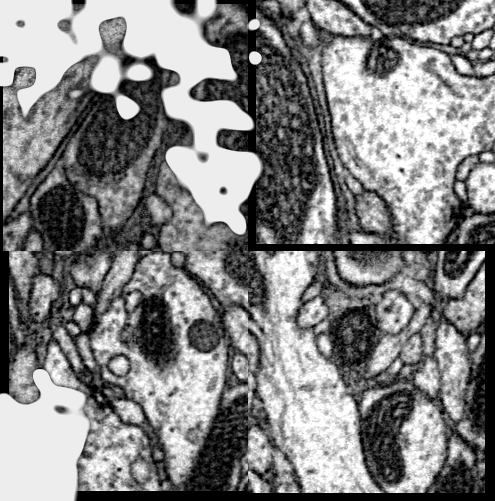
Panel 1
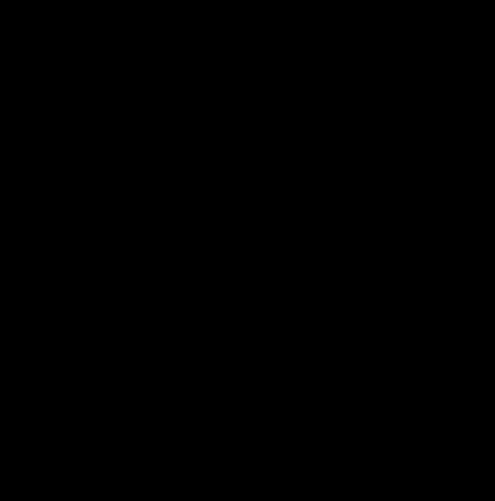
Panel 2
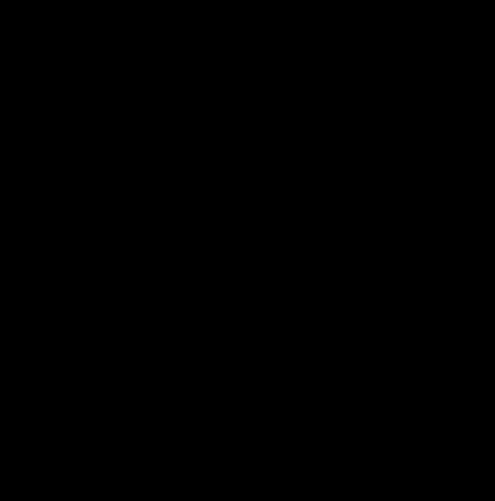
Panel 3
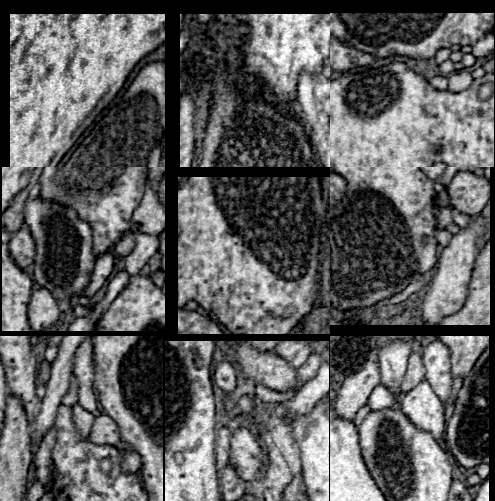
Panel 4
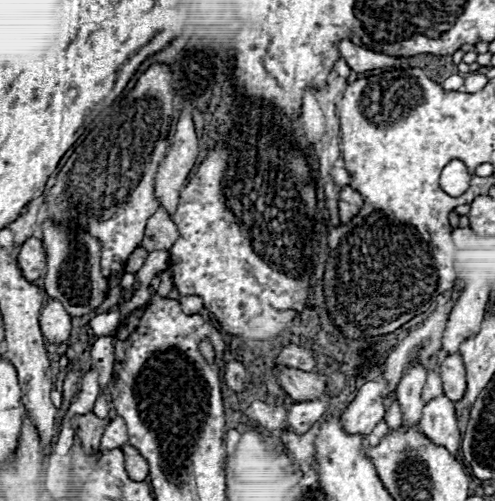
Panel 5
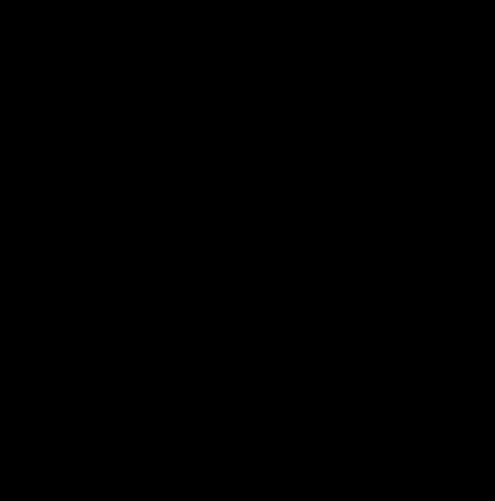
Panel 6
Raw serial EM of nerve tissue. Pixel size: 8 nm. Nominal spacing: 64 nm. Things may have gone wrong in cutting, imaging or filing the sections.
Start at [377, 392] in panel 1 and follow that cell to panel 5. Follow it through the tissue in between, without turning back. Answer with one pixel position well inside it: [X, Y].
[427, 483]

